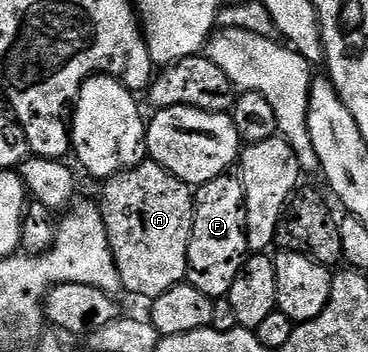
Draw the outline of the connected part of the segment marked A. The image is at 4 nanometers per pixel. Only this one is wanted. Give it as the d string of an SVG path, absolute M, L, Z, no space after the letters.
M152 158L109 177L102 188L99 207L122 289L152 298L182 283L189 274L194 189Z

